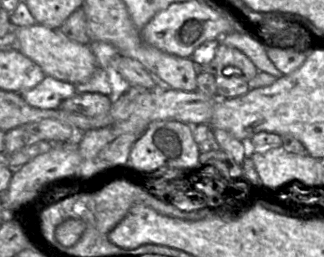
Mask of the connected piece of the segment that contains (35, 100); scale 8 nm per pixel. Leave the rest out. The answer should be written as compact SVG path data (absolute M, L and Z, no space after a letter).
M46 76L37 86L20 93L31 106L39 109L58 109L61 103L74 96L76 85Z

